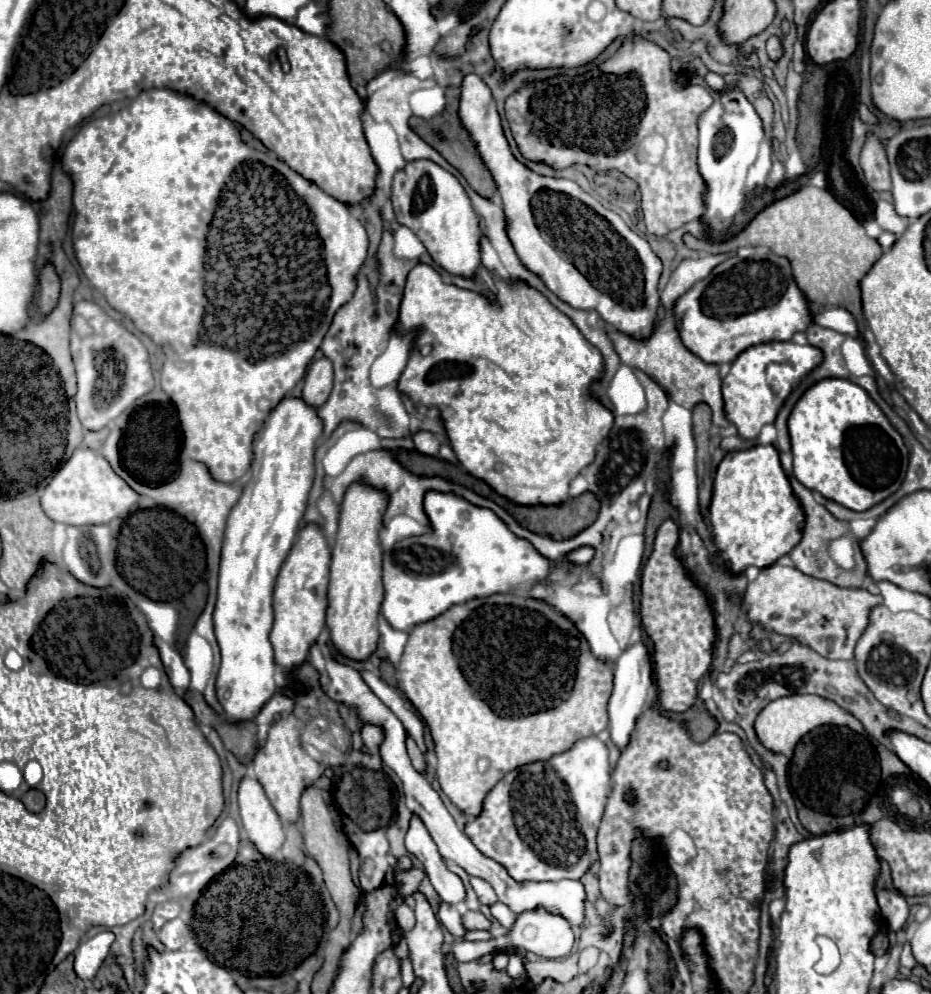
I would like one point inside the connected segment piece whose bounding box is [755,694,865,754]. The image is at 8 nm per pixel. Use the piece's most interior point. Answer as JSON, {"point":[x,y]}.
{"point":[785,721]}

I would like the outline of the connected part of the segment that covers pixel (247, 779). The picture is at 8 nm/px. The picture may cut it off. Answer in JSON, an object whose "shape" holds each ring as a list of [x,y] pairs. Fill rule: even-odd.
{"shape":[[[243,776],[239,784],[239,814],[247,838],[269,858],[285,842],[285,826],[271,806],[263,786],[253,776]]]}

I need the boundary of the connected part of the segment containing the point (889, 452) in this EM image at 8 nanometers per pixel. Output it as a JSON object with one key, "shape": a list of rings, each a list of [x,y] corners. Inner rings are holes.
{"shape":[[[825,378],[811,386],[789,416],[789,434],[795,478],[849,510],[869,510],[891,496],[905,478],[909,450],[901,434],[873,398],[849,380]]]}

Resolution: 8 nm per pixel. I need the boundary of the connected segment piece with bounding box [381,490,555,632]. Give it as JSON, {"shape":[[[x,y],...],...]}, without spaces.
{"shape":[[[437,490],[425,492],[423,510],[429,518],[431,532],[399,540],[397,542],[399,548],[385,550],[383,554],[385,600],[381,604],[381,614],[395,630],[409,632],[413,626],[429,622],[439,614],[443,614],[445,610],[449,610],[451,606],[473,598],[483,598],[499,592],[531,590],[549,580],[555,562],[541,556],[531,542],[515,536],[493,510],[475,506],[453,492],[437,492]]]}

